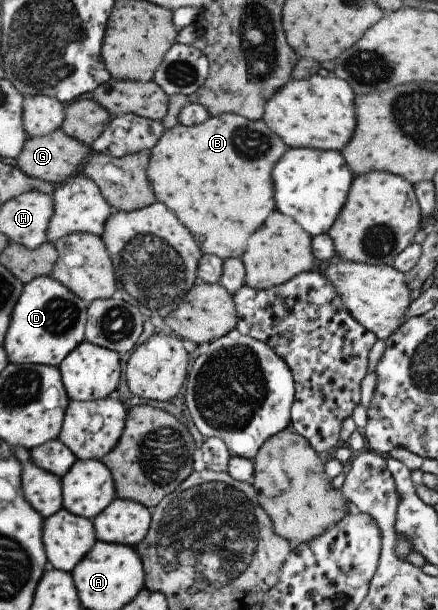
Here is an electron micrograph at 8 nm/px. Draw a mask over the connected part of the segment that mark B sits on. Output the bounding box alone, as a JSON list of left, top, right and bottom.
[146,114,287,260]

